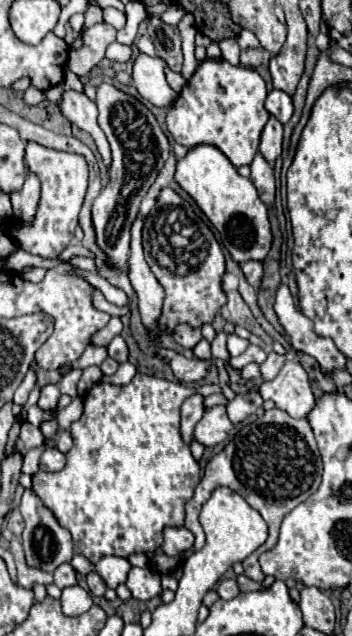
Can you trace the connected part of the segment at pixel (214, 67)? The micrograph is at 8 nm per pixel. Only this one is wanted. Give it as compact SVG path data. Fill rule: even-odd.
M204 60L170 106L168 132L186 148L210 144L224 152L236 168L248 166L258 152L260 134L270 118L264 108L266 96L266 84L256 70L232 66L226 60Z

